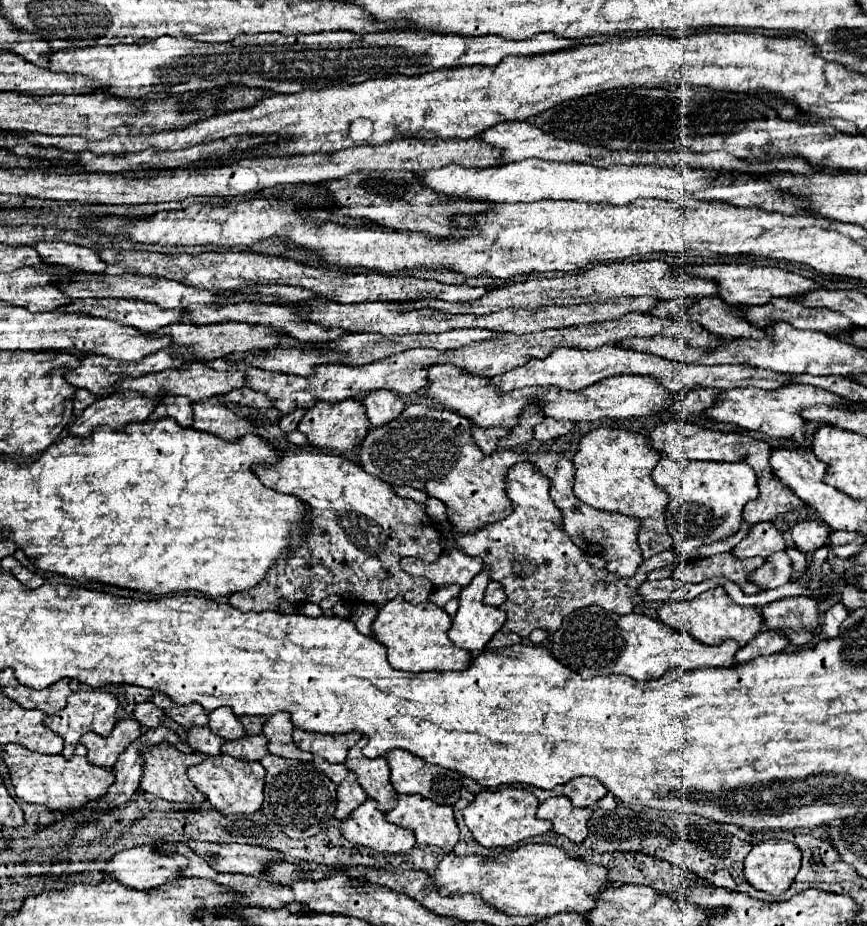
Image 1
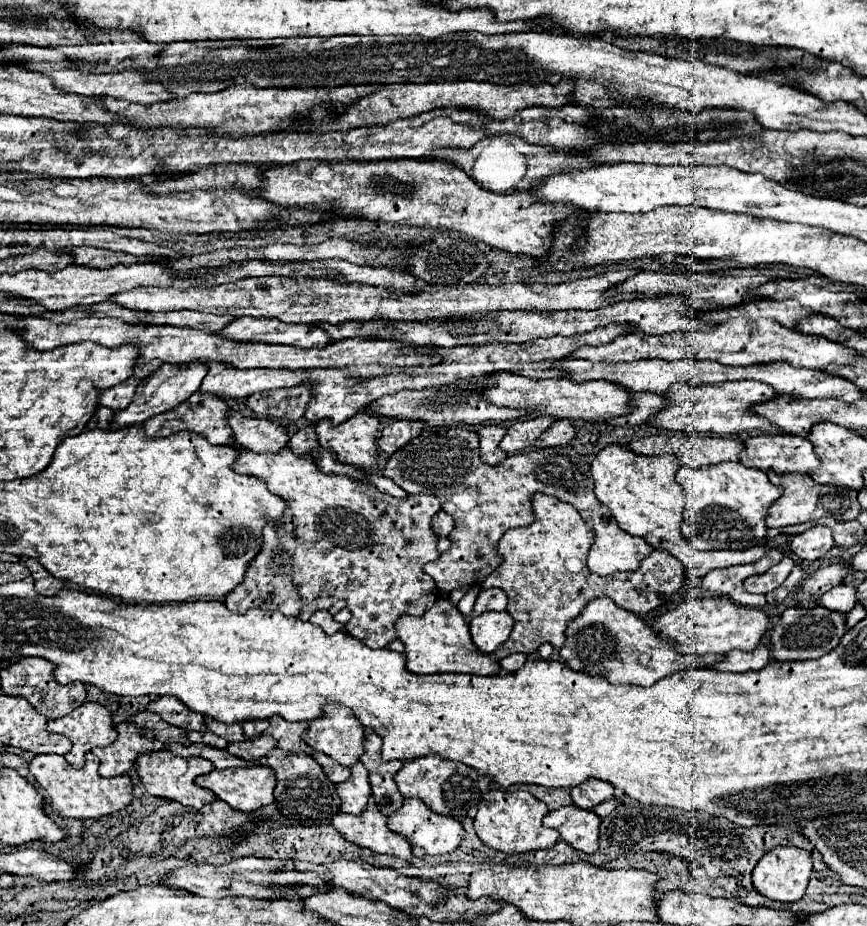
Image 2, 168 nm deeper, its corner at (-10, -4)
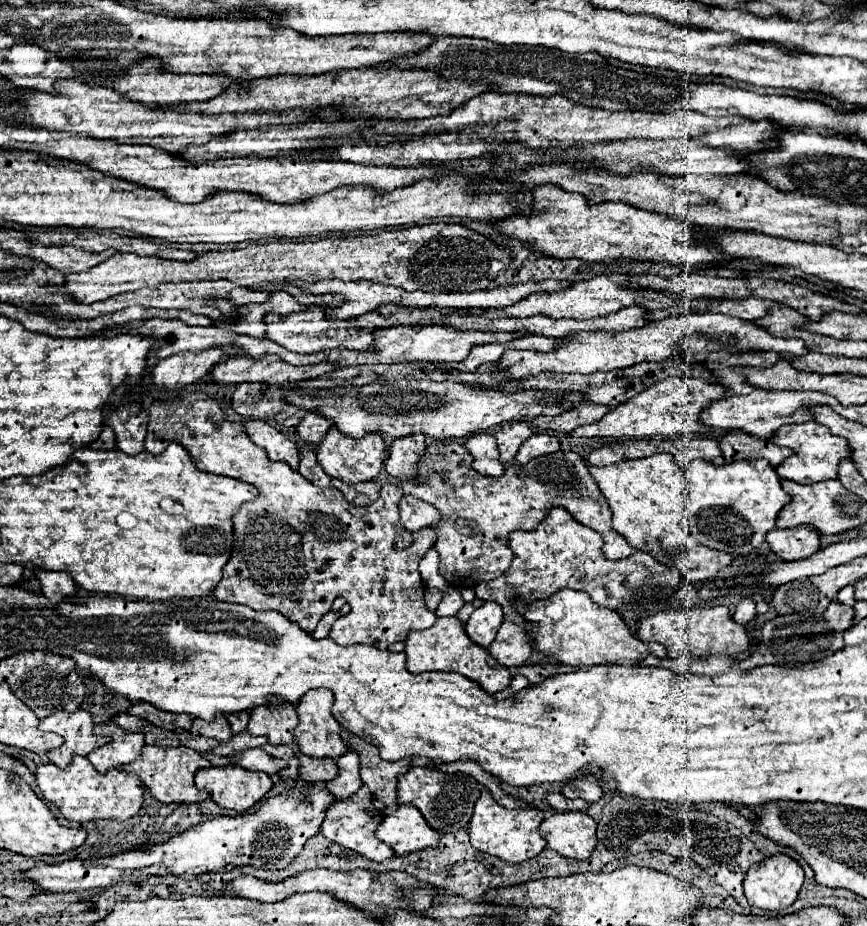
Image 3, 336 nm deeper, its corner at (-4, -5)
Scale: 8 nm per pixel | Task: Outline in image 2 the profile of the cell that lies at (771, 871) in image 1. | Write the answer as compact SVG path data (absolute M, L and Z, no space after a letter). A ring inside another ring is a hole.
M776 847L758 861L758 865L754 867L754 873L752 873L752 883L760 895L764 895L772 901L792 903L792 901L802 899L802 895L808 887L810 873L812 873L812 859L810 859L808 851L804 851L800 847Z

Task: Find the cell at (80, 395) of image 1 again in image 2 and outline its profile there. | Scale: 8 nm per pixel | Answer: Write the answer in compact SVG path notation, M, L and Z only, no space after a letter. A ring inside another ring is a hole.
M98 407L96 413L92 415L90 423L88 423L88 429L108 429L110 421L112 421L112 413L114 411L110 411L106 407Z

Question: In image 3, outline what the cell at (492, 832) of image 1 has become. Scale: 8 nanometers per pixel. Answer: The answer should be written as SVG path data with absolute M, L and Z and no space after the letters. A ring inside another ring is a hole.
M484 790L474 806L474 816L470 820L470 842L476 850L492 854L500 860L520 864L524 860L530 860L538 852L546 848L546 840L540 836L540 822L544 820L544 812L538 808L516 808L508 810L496 804L492 794Z

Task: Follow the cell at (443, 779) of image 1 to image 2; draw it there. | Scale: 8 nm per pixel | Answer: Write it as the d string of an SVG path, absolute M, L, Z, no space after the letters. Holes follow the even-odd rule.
M436 755L418 757L414 761L406 761L402 769L396 773L396 785L402 793L402 797L418 797L422 799L432 811L450 815L456 819L462 819L468 815L472 807L478 807L482 795L478 789L478 771L474 771L468 765L444 761Z

